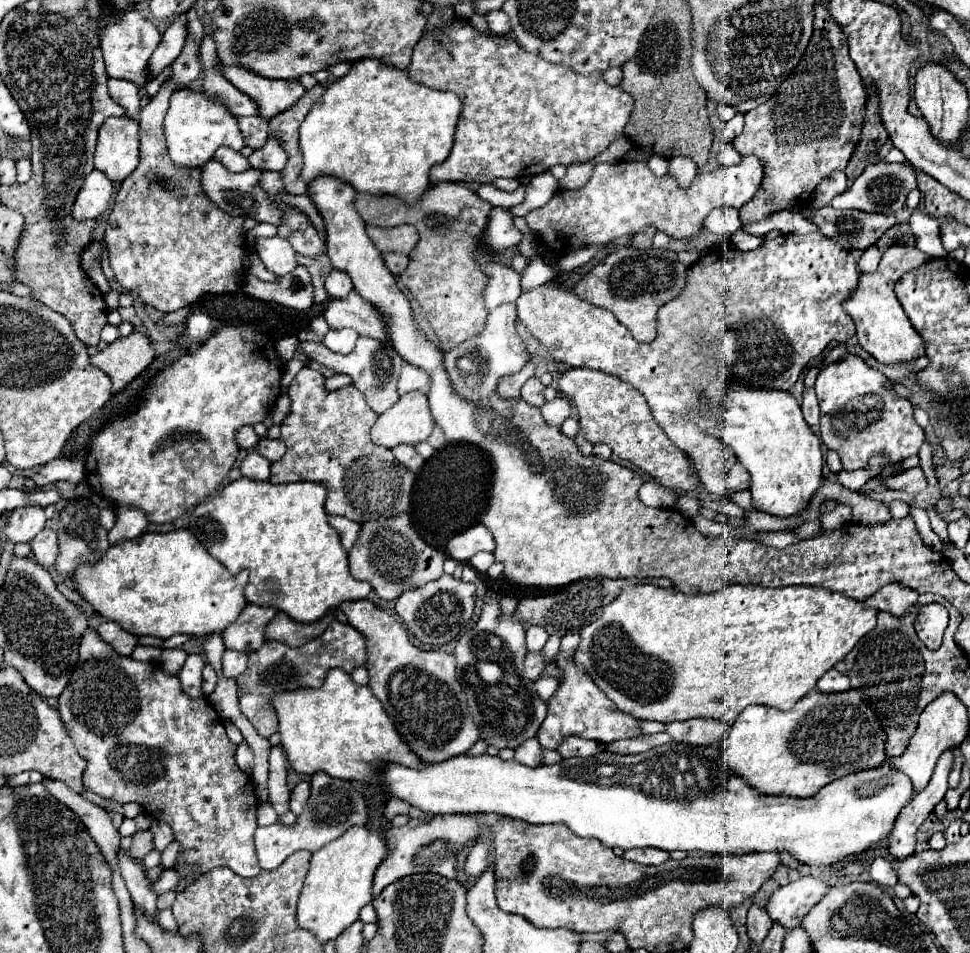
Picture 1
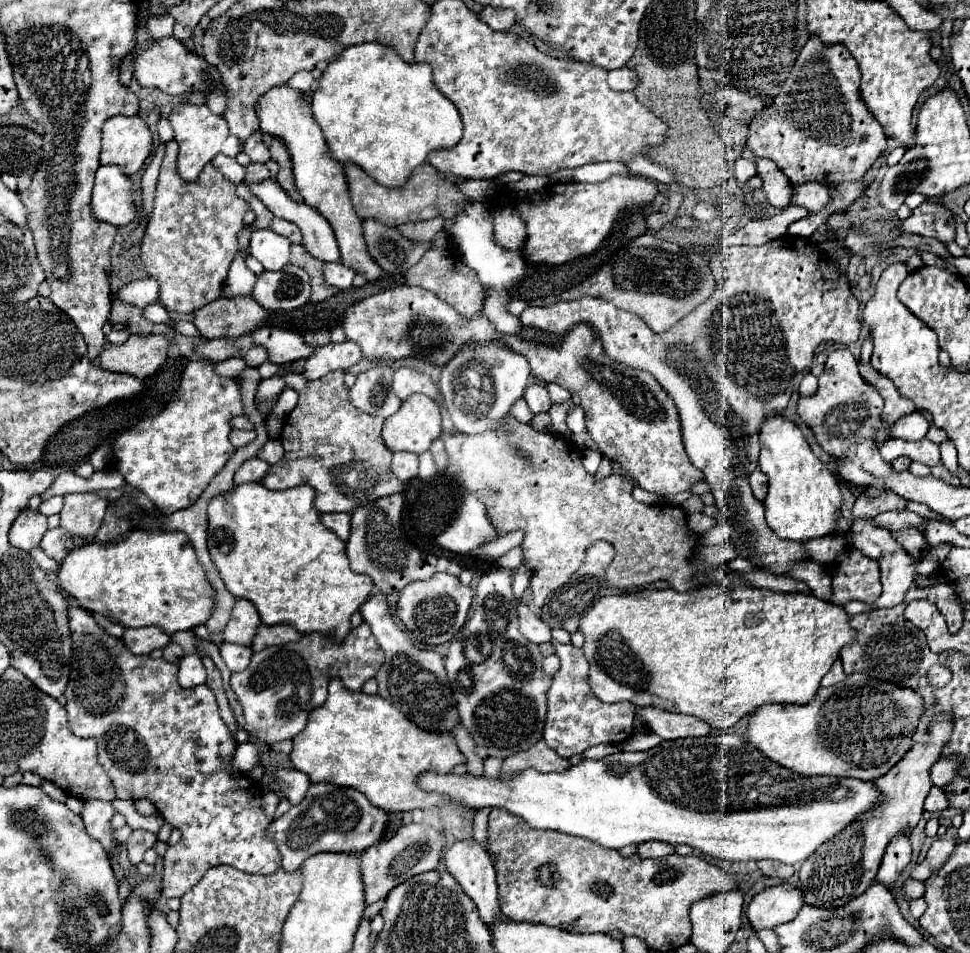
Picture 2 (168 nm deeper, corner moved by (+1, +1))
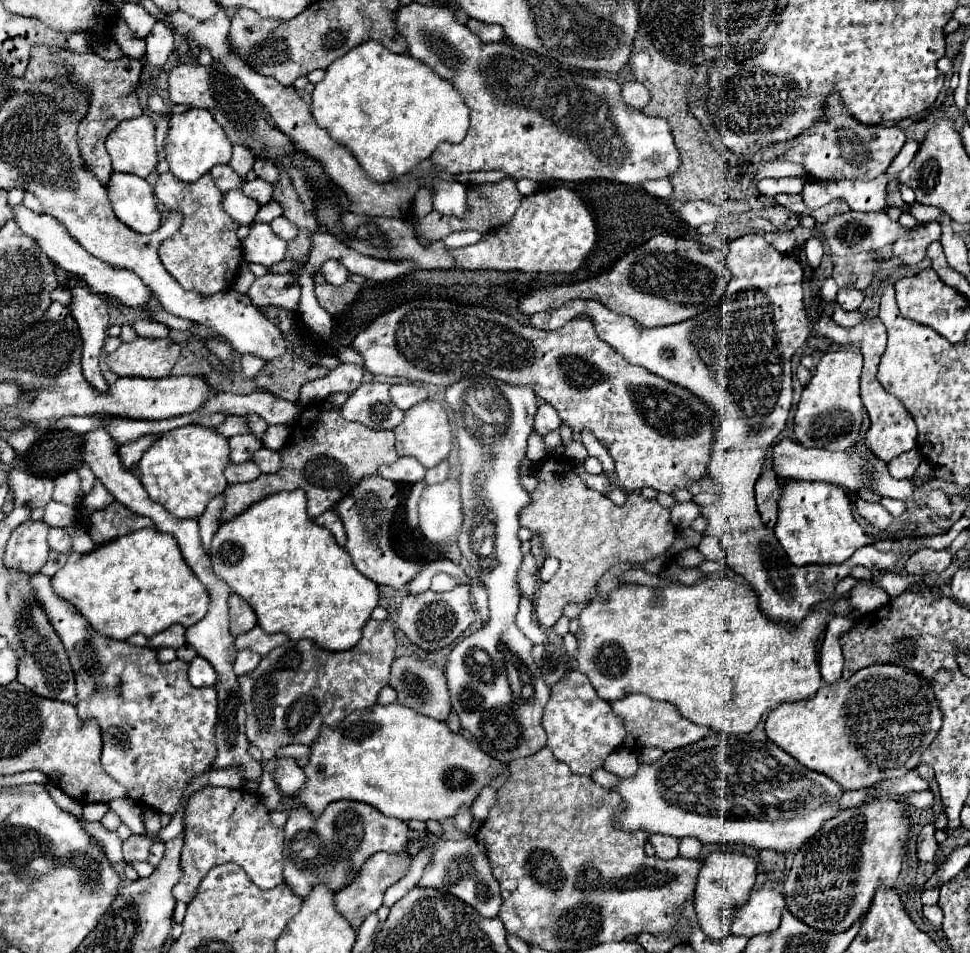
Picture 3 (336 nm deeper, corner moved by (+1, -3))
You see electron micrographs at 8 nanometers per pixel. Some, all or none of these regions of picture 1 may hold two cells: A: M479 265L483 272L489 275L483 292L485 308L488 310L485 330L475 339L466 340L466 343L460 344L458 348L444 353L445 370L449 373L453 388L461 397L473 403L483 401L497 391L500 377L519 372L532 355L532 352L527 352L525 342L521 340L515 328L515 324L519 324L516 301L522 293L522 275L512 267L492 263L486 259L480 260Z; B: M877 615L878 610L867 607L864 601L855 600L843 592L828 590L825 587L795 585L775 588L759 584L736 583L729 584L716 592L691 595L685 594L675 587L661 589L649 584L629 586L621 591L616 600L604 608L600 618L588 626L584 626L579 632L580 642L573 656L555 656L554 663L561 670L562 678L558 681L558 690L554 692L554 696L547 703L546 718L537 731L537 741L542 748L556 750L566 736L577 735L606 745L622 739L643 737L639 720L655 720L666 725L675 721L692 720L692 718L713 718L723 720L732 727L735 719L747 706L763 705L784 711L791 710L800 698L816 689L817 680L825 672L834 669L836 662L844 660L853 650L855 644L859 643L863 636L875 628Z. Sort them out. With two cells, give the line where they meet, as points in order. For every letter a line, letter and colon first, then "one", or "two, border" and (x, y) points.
A: one
B: two, border (573, 656), (573, 659), (590, 679), (619, 710), (632, 715), (638, 720)

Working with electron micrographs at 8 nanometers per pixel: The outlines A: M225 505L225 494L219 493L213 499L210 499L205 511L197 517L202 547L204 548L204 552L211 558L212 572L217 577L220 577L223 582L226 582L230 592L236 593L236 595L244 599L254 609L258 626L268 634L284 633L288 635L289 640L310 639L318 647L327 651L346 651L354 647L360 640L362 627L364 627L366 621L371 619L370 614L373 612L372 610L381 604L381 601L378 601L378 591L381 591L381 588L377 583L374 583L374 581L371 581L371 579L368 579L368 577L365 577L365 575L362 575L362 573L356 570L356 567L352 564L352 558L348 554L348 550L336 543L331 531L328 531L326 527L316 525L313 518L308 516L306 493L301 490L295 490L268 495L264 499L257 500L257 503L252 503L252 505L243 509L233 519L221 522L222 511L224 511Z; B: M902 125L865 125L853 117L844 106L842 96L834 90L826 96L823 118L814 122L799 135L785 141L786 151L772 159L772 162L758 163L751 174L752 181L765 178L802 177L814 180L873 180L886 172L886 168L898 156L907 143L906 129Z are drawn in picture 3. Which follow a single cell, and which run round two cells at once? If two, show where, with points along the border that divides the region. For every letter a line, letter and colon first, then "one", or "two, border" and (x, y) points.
A: two, border (221, 522), (211, 538), (209, 555)
B: two, border (772, 162), (790, 161), (798, 163), (804, 170), (807, 178)

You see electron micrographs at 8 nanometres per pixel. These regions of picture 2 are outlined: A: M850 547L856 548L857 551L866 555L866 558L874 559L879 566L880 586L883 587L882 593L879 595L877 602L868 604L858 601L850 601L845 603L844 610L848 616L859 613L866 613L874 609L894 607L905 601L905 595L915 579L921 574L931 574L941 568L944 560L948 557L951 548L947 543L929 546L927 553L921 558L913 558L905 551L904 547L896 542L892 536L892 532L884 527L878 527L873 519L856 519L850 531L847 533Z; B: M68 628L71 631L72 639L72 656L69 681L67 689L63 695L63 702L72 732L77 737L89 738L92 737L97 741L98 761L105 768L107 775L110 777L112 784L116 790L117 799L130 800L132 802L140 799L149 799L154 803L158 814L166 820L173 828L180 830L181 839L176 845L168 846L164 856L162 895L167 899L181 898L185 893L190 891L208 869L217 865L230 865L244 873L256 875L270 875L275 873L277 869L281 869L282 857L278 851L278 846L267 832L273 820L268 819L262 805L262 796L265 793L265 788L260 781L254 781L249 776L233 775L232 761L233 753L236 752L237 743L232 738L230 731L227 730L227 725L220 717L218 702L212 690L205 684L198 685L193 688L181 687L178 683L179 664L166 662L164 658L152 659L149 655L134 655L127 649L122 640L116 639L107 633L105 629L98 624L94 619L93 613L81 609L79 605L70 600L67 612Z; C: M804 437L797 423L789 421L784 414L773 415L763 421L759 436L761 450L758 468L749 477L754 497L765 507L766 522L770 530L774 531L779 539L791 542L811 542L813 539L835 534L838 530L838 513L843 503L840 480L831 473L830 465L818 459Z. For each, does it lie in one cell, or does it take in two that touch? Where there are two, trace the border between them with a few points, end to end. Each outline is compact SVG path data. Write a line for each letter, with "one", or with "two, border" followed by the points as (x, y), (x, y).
A: one
B: one
C: two, border (758, 468), (765, 474), (768, 480), (768, 488), (763, 502)

